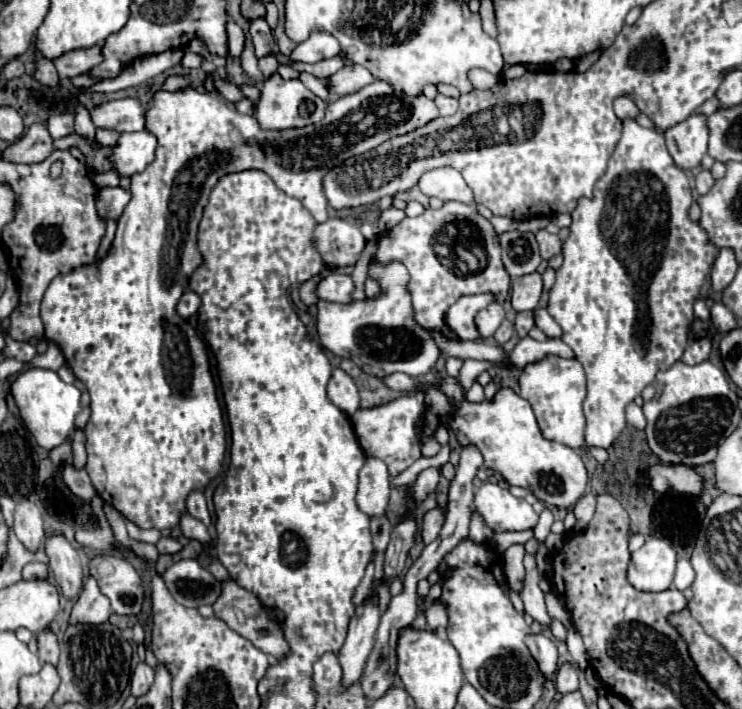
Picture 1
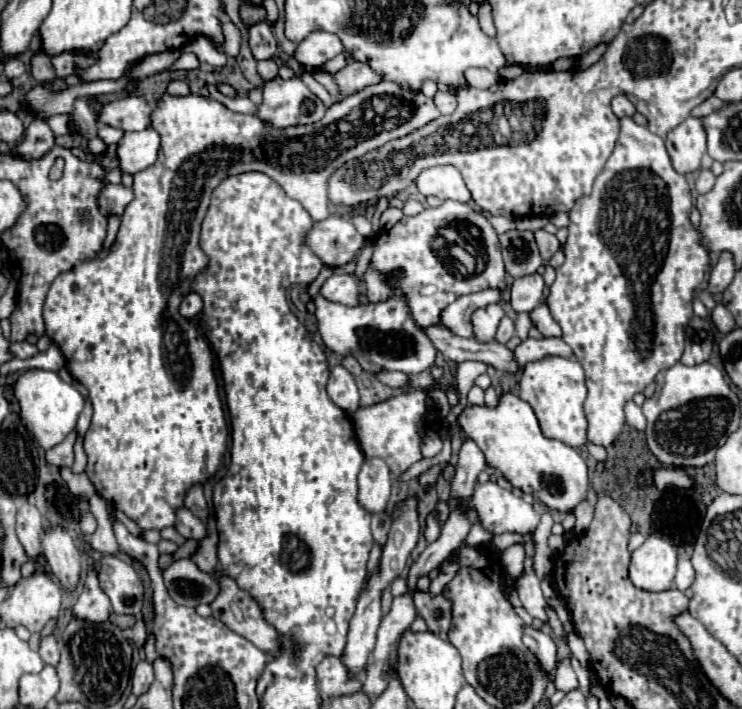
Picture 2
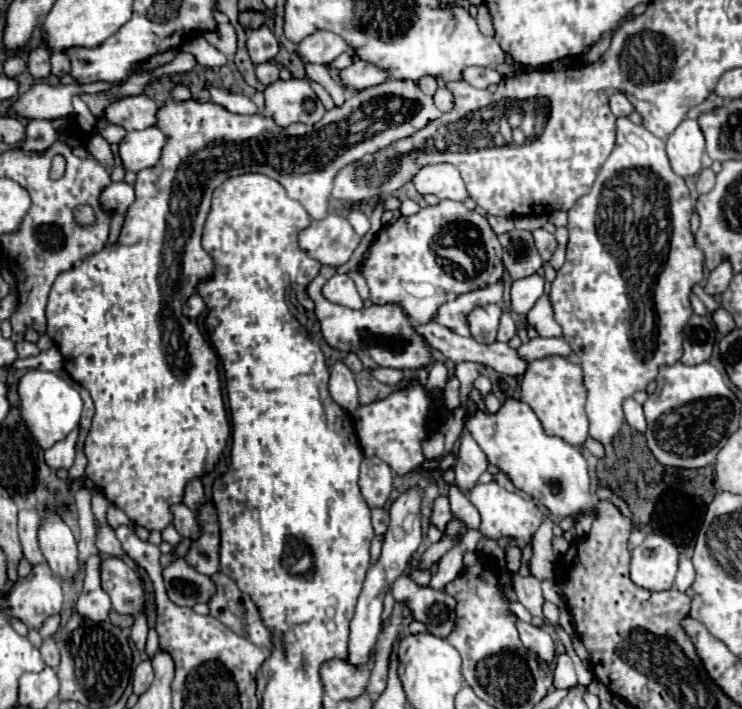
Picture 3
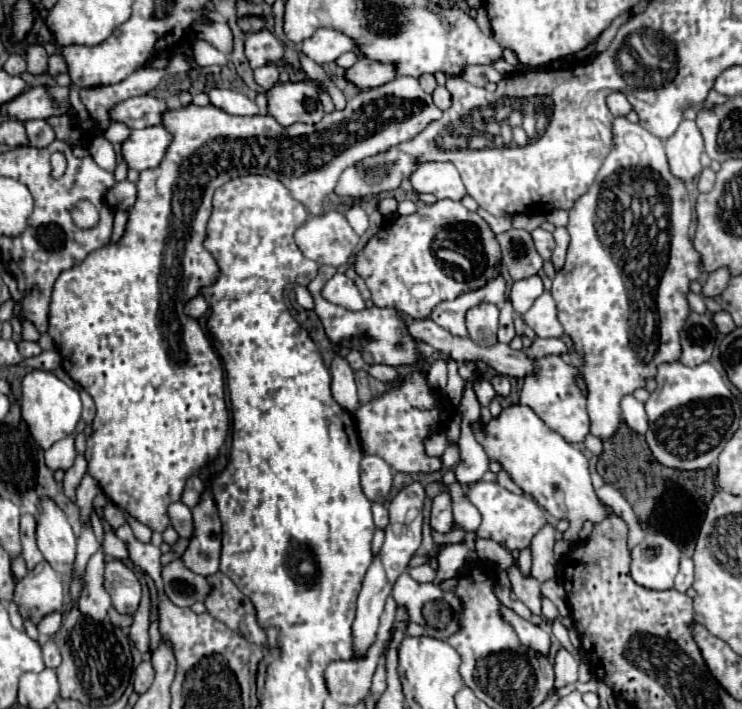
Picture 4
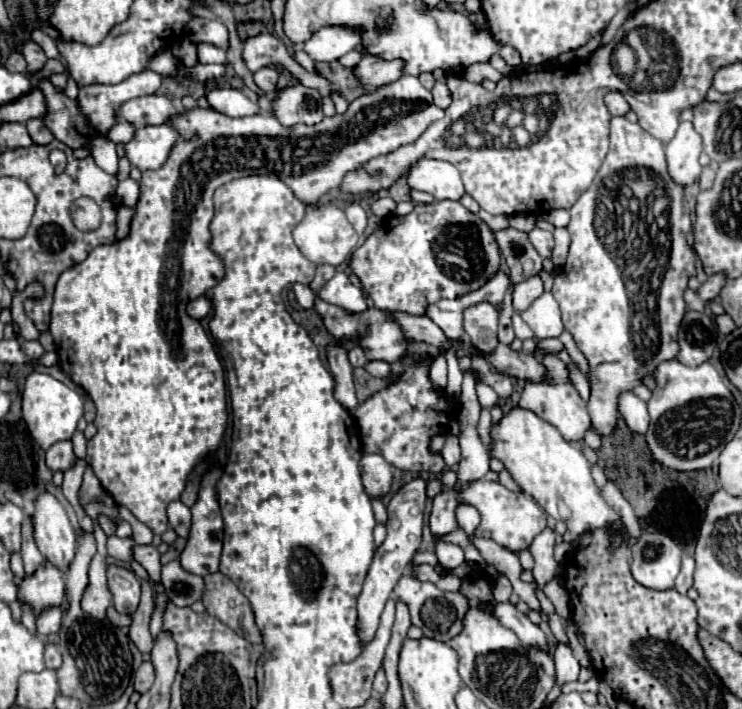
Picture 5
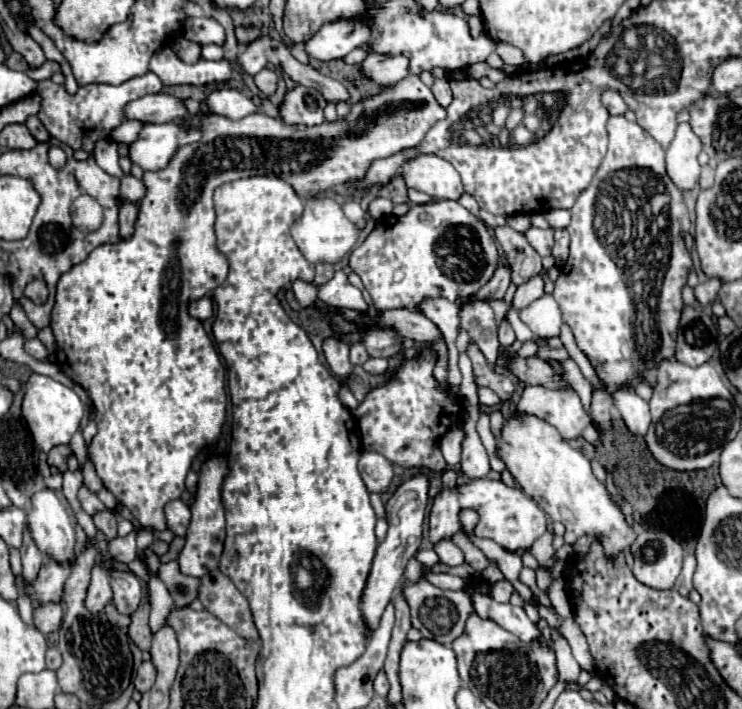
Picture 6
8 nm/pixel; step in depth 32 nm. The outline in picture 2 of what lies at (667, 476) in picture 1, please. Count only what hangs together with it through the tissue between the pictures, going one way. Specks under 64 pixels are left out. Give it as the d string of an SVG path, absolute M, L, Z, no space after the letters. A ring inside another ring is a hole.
M658 468L654 470L654 486L658 490L664 490L668 486L680 488L680 490L694 490L696 480L684 470L684 468Z

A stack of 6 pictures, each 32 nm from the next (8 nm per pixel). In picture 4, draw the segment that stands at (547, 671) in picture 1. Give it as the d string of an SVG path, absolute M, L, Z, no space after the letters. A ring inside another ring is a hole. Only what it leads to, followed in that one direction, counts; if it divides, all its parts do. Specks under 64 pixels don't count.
M506 606L502 608L502 616L504 616L504 620L508 620L514 626L514 630L516 630L516 634L518 634L518 638L520 638L520 642L524 646L536 650L542 656L550 654L550 644L552 642L550 642L550 634L548 632L544 632L540 626L534 626L530 622L522 620L514 610L510 610Z

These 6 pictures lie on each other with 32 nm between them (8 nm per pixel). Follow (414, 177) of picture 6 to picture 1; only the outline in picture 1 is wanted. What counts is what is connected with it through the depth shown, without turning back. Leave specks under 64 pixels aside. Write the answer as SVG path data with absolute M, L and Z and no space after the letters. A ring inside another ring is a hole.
M438 168L438 170L426 172L420 178L418 186L426 196L440 198L442 202L458 200L462 204L474 204L472 188L464 182L462 174L454 168Z

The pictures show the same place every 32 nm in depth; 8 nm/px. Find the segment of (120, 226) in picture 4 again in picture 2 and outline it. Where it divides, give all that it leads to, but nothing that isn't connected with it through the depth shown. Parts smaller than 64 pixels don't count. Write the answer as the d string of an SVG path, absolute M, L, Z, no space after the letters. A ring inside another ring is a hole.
M110 216L108 218L108 234L106 234L106 240L102 244L102 250L106 250L106 248L112 246L114 238L116 238L116 232L118 232L118 226L120 226L120 218L118 216Z

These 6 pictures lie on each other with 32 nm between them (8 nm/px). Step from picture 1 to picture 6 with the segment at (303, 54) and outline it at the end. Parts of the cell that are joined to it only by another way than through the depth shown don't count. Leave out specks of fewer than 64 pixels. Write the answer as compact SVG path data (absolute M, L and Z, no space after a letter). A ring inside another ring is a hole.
M330 22L324 24L308 42L306 52L322 62L344 58L350 50L366 46L370 40L368 22Z

